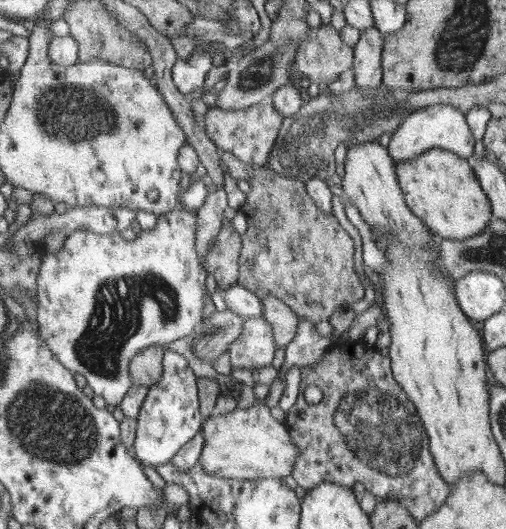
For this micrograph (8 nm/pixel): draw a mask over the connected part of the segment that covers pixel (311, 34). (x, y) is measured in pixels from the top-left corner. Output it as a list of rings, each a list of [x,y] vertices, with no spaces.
[[[321,23],[317,28],[308,30],[308,38],[302,40],[295,62],[298,71],[306,75],[310,82],[316,83],[319,87],[324,84],[331,86],[341,73],[353,69],[355,49],[343,41],[340,32],[330,25]]]

